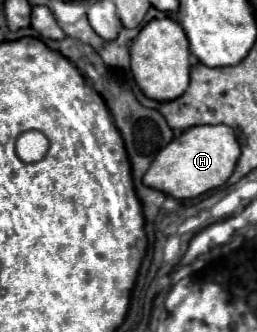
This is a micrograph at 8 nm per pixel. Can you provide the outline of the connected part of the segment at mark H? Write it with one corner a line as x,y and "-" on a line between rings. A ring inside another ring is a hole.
200,125
186,129
164,147
144,175
144,185
158,189
174,199
192,199
228,181
240,157
240,143
228,125

